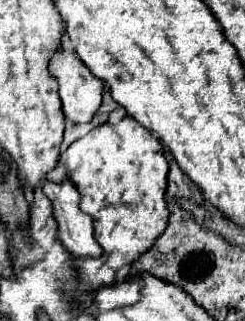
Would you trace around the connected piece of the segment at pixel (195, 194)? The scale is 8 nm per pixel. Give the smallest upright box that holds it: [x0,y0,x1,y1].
[164,148,202,202]

